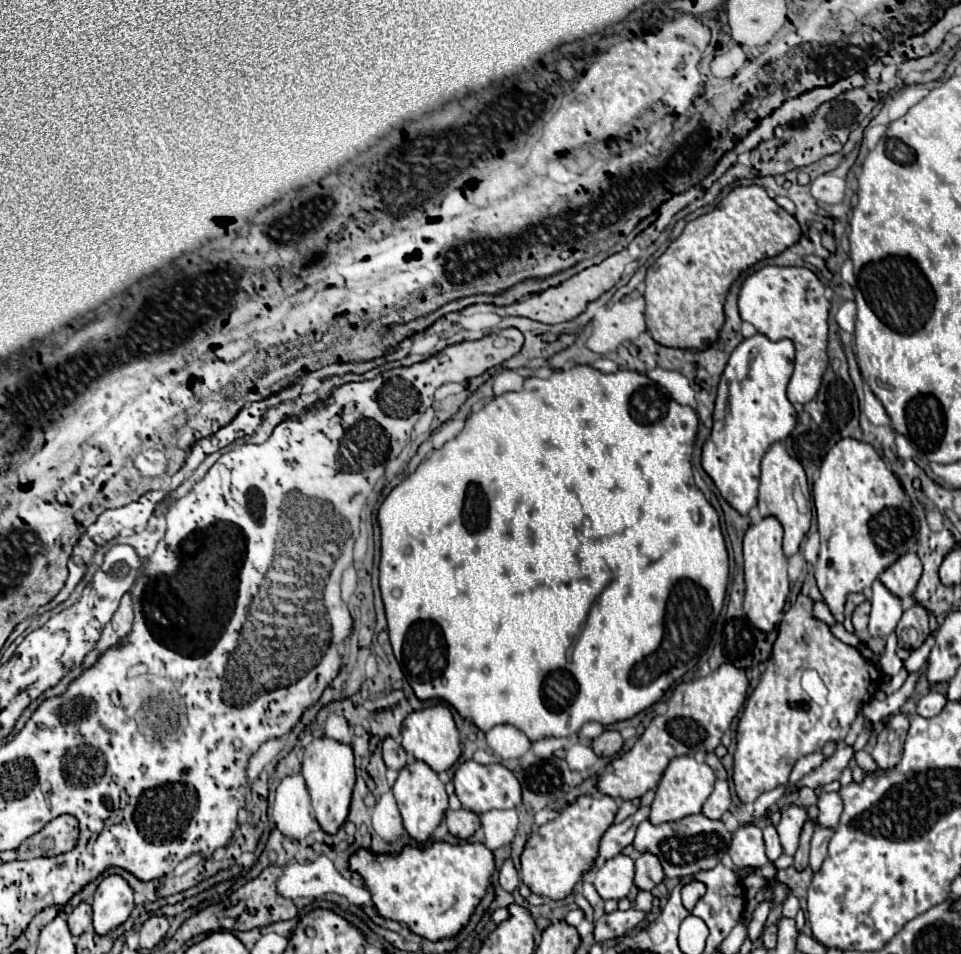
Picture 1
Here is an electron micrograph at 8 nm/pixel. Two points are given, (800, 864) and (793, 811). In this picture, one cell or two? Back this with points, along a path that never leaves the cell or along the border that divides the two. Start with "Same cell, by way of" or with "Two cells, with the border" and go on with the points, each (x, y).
Two cells, with the border (794, 857), (795, 852), (799, 847), (800, 837), (804, 825), (809, 821)

